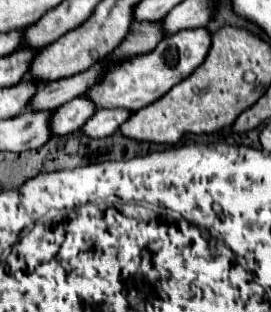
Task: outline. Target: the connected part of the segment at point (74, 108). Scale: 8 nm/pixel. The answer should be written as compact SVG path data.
M74 98L52 110L52 136L66 136L78 130L98 108L86 98Z

